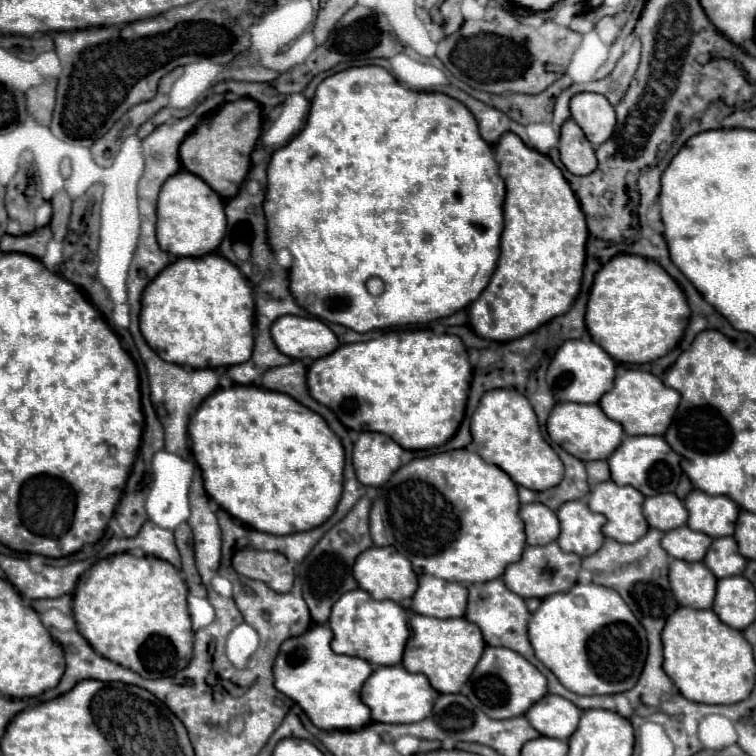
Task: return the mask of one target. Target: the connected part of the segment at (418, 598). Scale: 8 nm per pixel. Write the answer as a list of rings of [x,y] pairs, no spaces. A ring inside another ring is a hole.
[[[420,576],[418,590],[412,596],[412,612],[434,618],[464,616],[468,592],[456,582],[446,582],[436,576]]]

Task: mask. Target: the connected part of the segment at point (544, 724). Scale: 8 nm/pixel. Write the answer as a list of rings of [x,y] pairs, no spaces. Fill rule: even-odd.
[[[546,694],[524,714],[528,722],[548,738],[568,740],[578,726],[580,710],[566,698],[556,694]]]

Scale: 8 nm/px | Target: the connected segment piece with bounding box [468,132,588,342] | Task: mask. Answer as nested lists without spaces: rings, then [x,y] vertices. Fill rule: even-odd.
[[[512,132],[502,134],[494,156],[506,184],[500,258],[488,288],[468,312],[470,326],[480,338],[508,342],[568,312],[580,290],[588,230],[578,198],[548,156],[528,148]]]

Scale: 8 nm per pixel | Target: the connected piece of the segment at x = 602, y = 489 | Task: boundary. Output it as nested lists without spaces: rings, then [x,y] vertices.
[[[612,480],[600,482],[590,490],[588,506],[592,512],[604,514],[604,536],[632,544],[648,532],[648,522],[642,516],[644,496],[632,486],[618,486]]]

